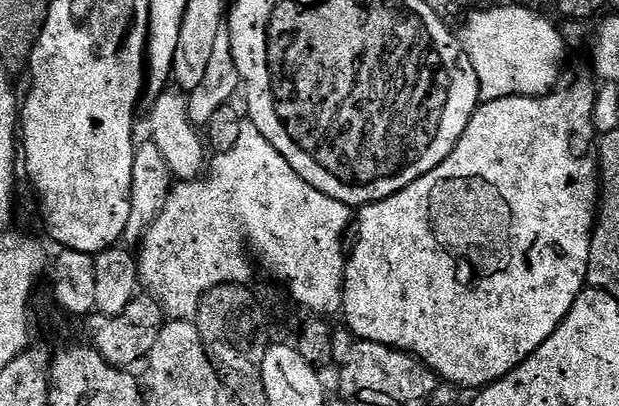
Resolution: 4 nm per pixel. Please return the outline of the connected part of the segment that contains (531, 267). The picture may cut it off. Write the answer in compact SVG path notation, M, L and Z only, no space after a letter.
M580 76L577 80L565 79L551 92L542 96L507 96L483 101L470 118L456 149L438 167L422 178L410 182L410 186L398 190L390 198L376 200L359 209L358 219L354 224L356 245L353 248L351 245L350 255L344 266L342 317L344 316L343 323L352 333L360 340L378 342L382 346L390 346L397 348L399 352L417 356L441 381L456 384L465 390L483 390L514 371L521 362L530 358L530 354L538 350L538 346L542 346L542 342L546 342L546 338L550 338L550 334L554 334L554 330L558 330L558 326L587 285L592 230L598 211L598 88L592 85L593 77L589 76Z

